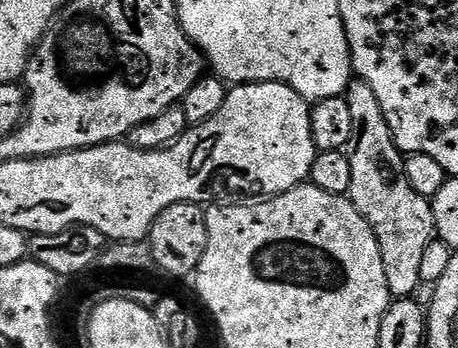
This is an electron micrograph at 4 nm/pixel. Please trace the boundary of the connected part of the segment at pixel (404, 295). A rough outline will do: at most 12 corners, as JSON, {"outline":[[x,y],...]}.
{"outline":[[370,83],[344,94],[354,123],[352,206],[370,223],[393,298],[421,288],[432,202]]}

